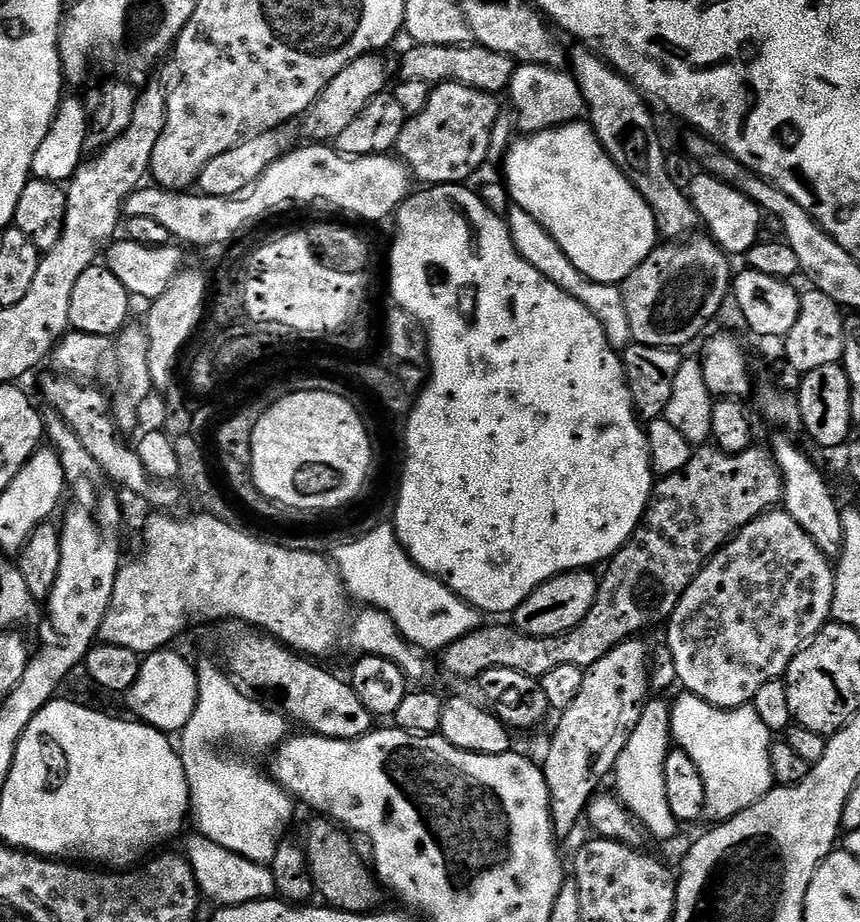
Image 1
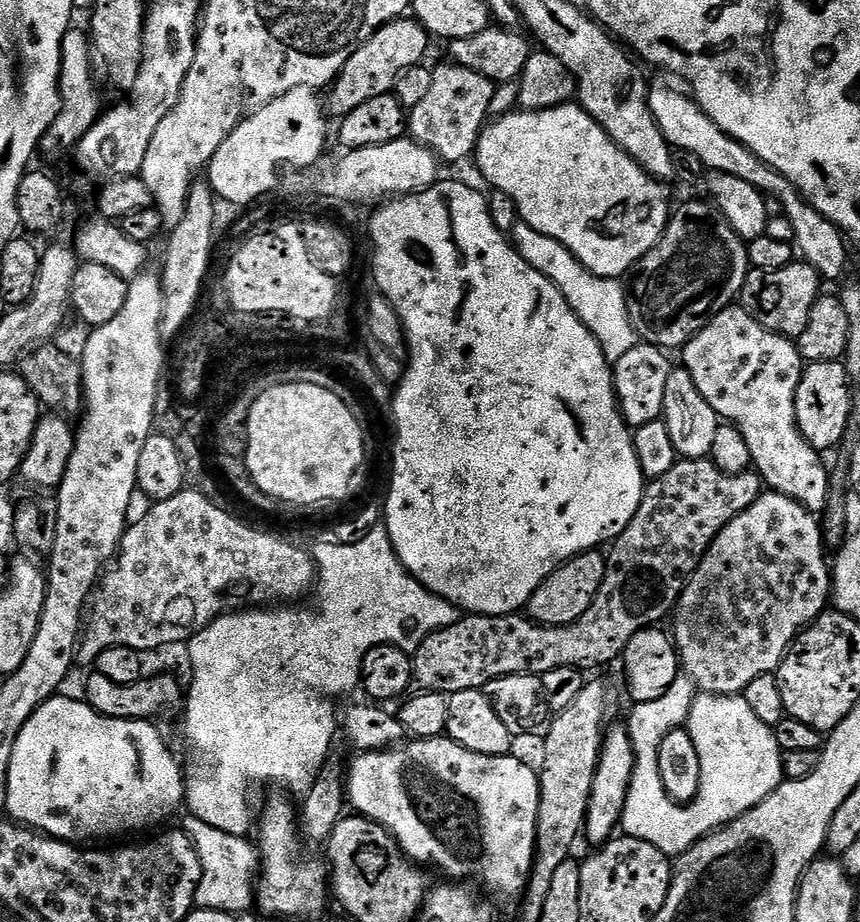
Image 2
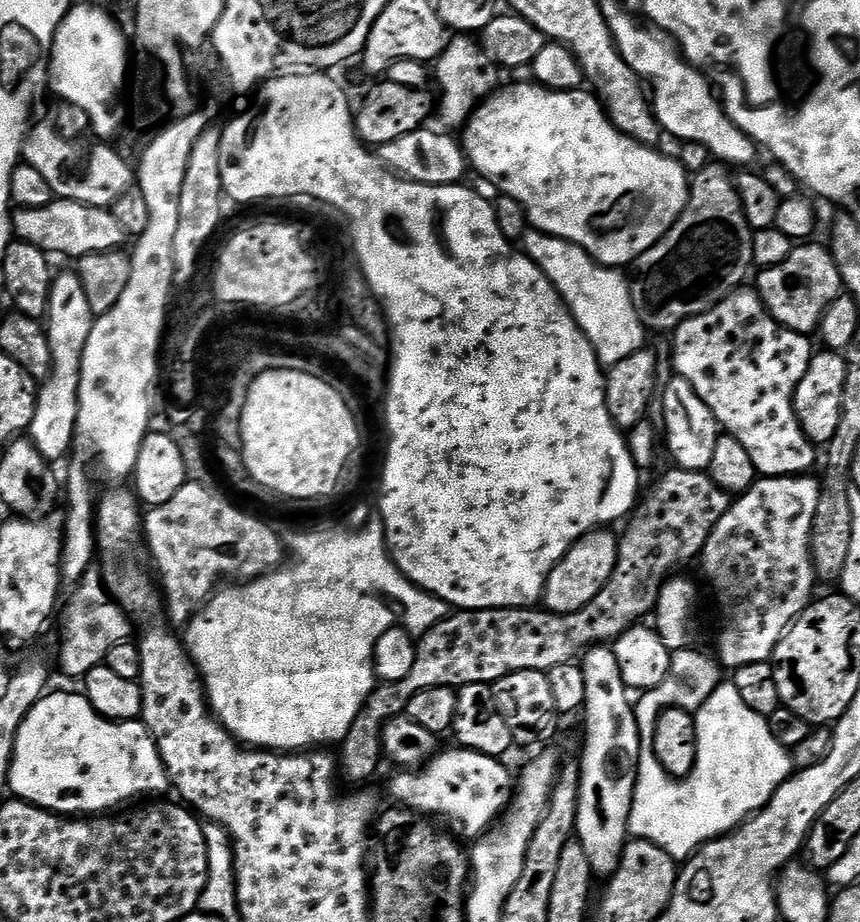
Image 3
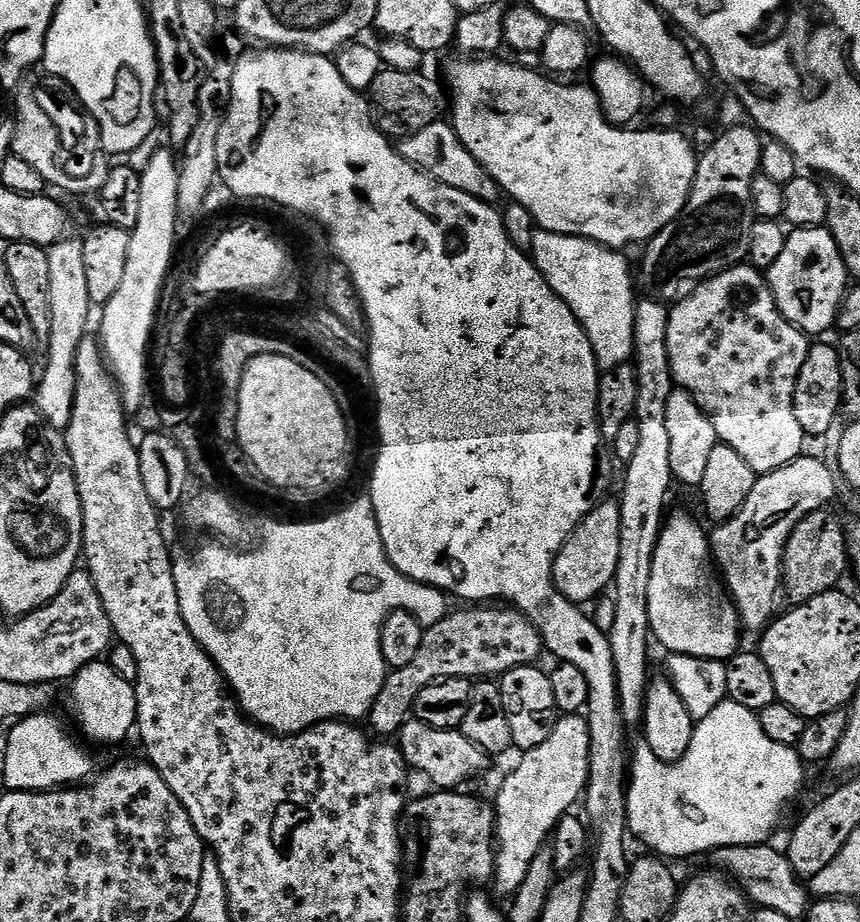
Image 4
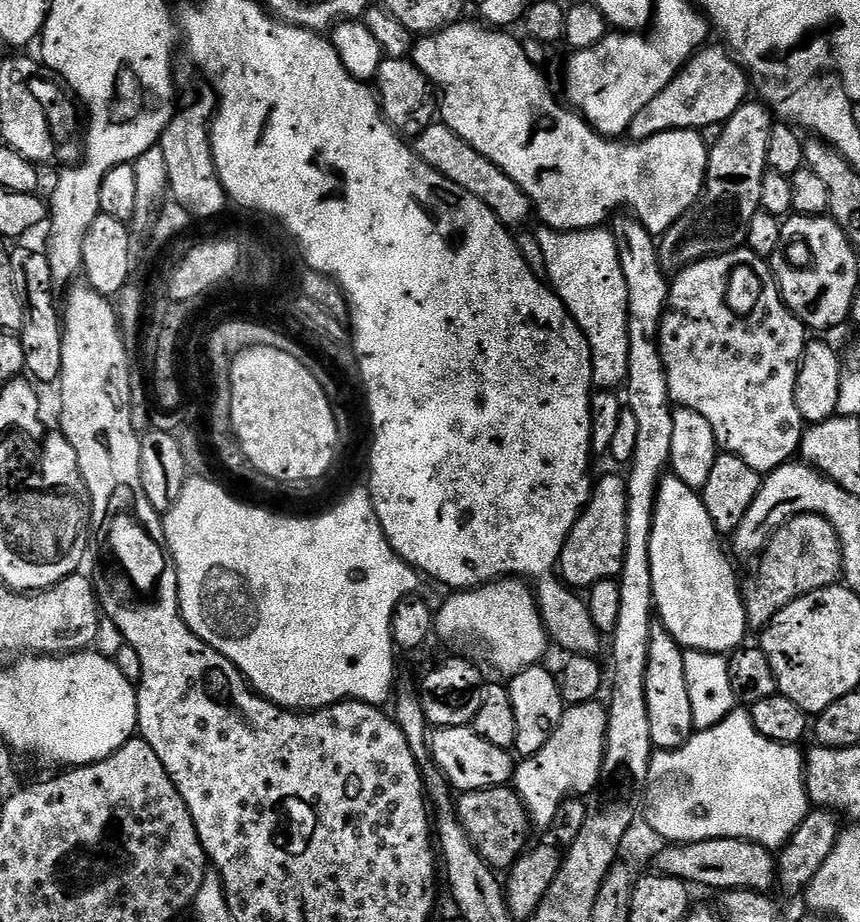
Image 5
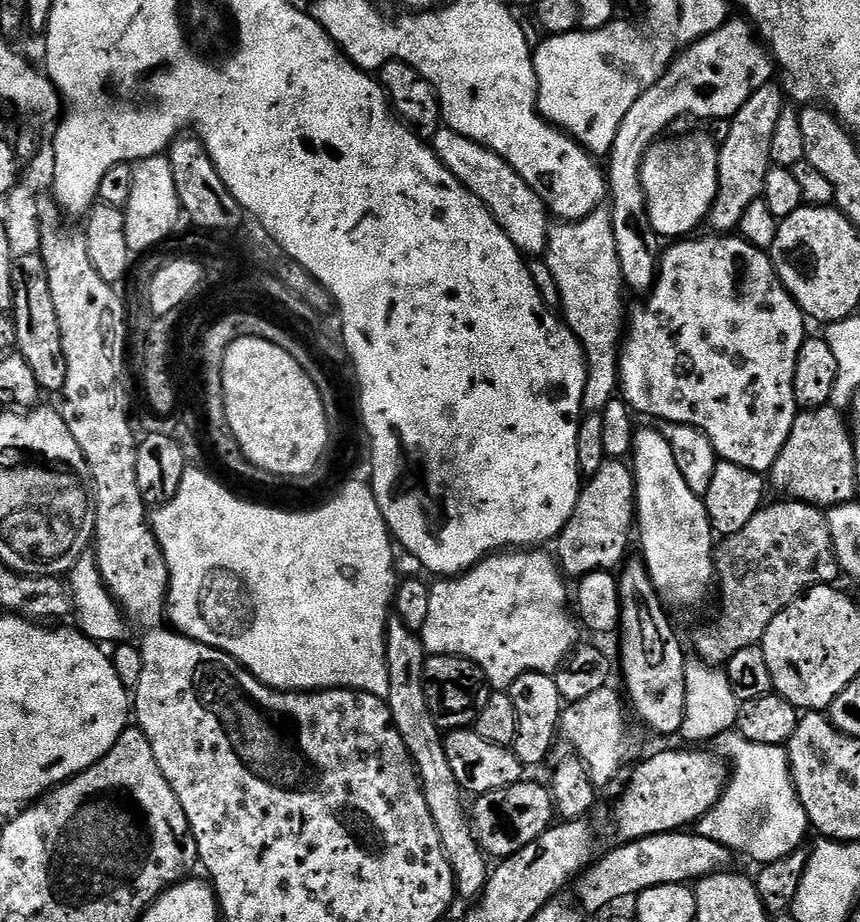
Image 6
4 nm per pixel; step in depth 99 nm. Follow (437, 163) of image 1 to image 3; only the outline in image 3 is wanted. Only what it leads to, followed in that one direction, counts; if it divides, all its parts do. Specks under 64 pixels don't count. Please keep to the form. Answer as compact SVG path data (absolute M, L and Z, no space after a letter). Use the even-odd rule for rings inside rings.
M456 34L449 39L448 45L442 50L442 54L434 61L434 84L440 87L440 104L438 100L438 114L440 110L440 120L445 129L456 130L463 129L467 124L473 112L501 87L500 81L502 75L501 69L496 66L490 66L488 55L484 53L484 45L479 39L473 38L468 34Z

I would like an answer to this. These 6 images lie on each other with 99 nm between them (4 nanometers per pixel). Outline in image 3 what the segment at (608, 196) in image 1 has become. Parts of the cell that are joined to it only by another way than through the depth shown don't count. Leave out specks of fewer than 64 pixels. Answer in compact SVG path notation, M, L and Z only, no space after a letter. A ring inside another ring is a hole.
M527 82L528 84L512 84L501 87L492 93L479 108L473 112L467 124L462 129L462 147L469 165L472 164L493 184L497 193L514 198L524 208L524 214L528 217L528 223L537 232L545 232L551 236L557 236L563 240L574 242L582 246L582 250L590 253L599 264L607 264L610 268L623 269L624 264L631 265L644 253L650 250L660 241L674 226L674 222L682 214L682 210L688 201L688 189L690 187L690 176L685 171L683 165L679 163L675 155L663 156L656 152L655 147L647 144L639 144L636 140L631 140L626 134L622 134L612 125L608 119L603 104L591 91L577 90L575 92L555 92L553 88L543 88L541 84Z

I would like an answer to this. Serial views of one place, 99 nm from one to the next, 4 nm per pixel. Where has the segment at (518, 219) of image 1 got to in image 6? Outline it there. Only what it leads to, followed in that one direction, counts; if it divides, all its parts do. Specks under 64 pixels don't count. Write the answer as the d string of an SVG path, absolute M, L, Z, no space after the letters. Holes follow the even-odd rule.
M601 206L581 220L556 222L548 230L548 250L546 259L554 282L558 282L560 308L563 323L575 334L584 351L588 373L584 387L584 412L599 414L611 400L617 399L620 387L620 345L626 328L626 308L624 312L625 282L618 266L618 246L614 246L614 226L611 207Z

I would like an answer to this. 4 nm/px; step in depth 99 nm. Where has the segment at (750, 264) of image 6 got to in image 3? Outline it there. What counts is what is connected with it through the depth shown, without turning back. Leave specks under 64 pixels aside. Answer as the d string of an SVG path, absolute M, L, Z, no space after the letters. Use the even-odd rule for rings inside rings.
M737 290L731 292L725 300L715 304L710 310L682 322L671 333L672 364L675 375L686 378L690 386L694 386L694 394L710 406L714 418L727 435L738 438L742 446L750 454L750 462L754 462L757 473L761 477L799 476L813 471L816 464L816 452L808 435L796 417L792 405L792 396L796 392L798 382L802 382L802 374L810 366L814 355L814 347L807 335L783 328L768 313L760 301L760 293L755 290Z

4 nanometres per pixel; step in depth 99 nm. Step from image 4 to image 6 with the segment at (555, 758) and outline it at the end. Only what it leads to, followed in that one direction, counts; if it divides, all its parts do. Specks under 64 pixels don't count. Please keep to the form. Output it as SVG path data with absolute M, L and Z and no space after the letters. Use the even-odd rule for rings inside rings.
M609 686L582 698L582 702L568 704L560 718L560 732L573 744L575 755L584 761L593 784L608 784L620 772L628 756L628 728L624 725L624 704L621 693Z

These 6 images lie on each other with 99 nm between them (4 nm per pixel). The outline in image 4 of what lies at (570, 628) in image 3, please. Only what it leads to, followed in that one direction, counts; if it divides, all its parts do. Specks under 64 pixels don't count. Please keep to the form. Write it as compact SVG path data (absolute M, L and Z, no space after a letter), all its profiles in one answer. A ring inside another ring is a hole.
M468 606L465 608L468 608L465 612L449 611L448 616L442 618L442 622L427 625L418 655L406 666L391 669L385 675L382 690L378 690L378 698L374 698L372 708L366 717L367 727L373 733L376 731L380 735L377 737L392 738L399 733L401 726L408 723L413 715L414 702L426 686L436 684L439 680L476 682L481 678L499 678L505 672L520 668L524 664L536 664L539 656L545 655L544 639L540 637L536 627L515 608L511 606Z

